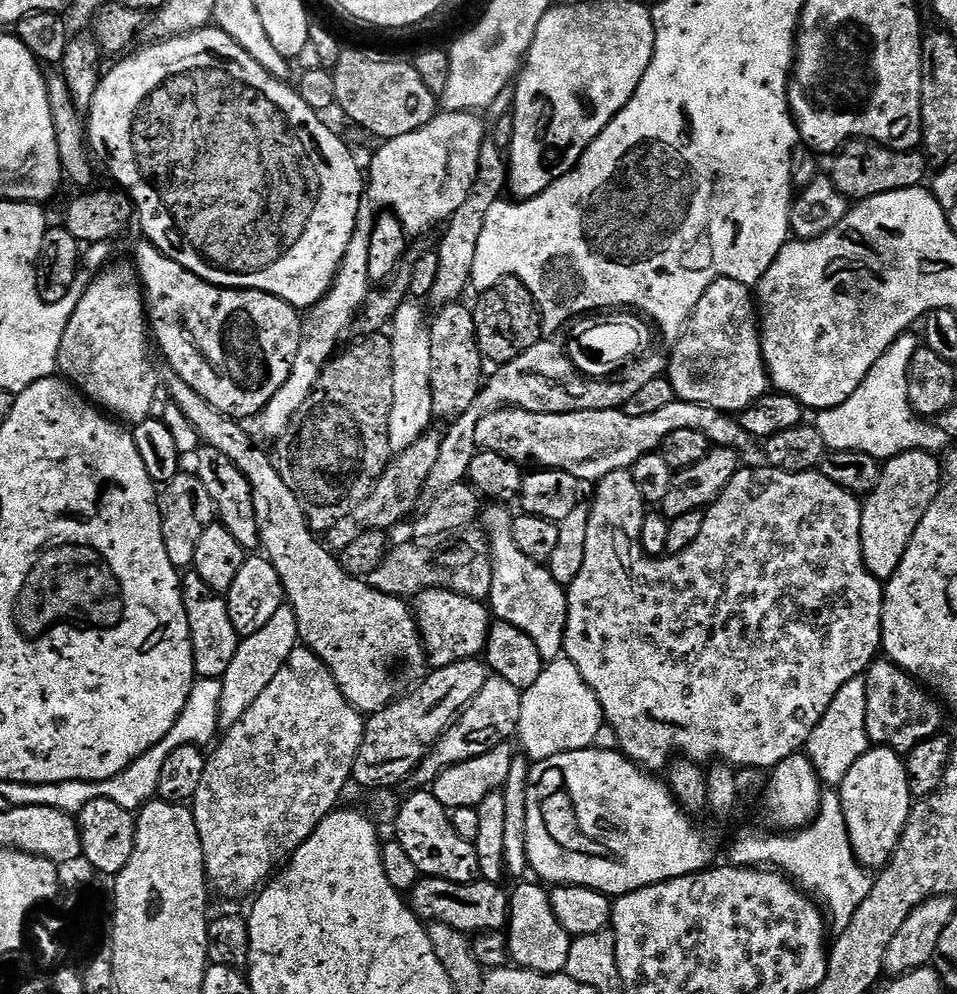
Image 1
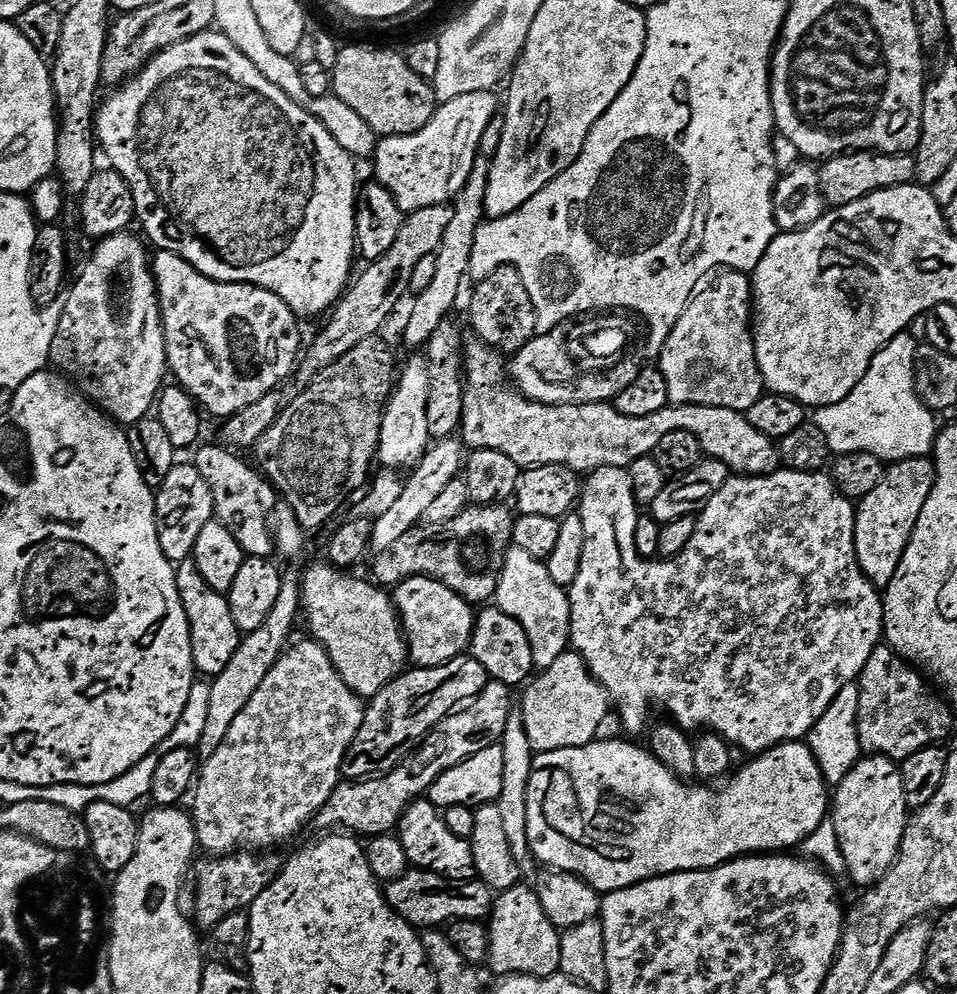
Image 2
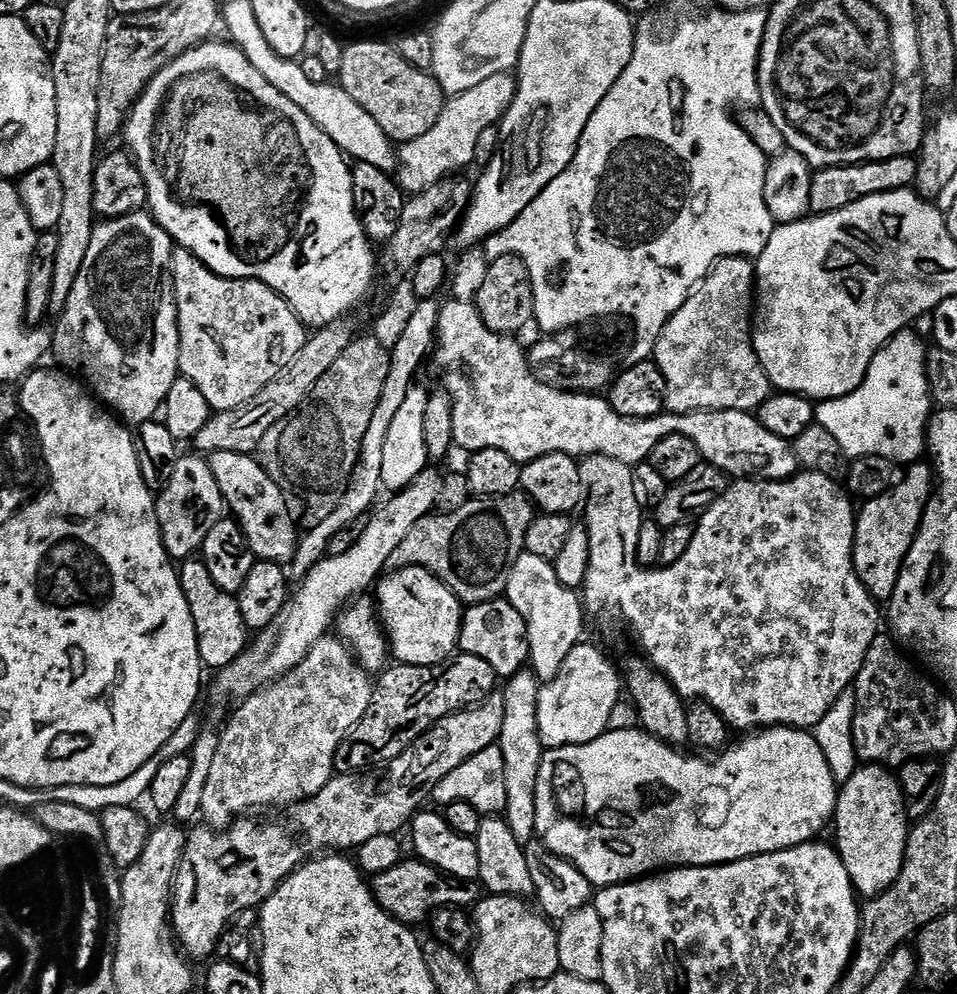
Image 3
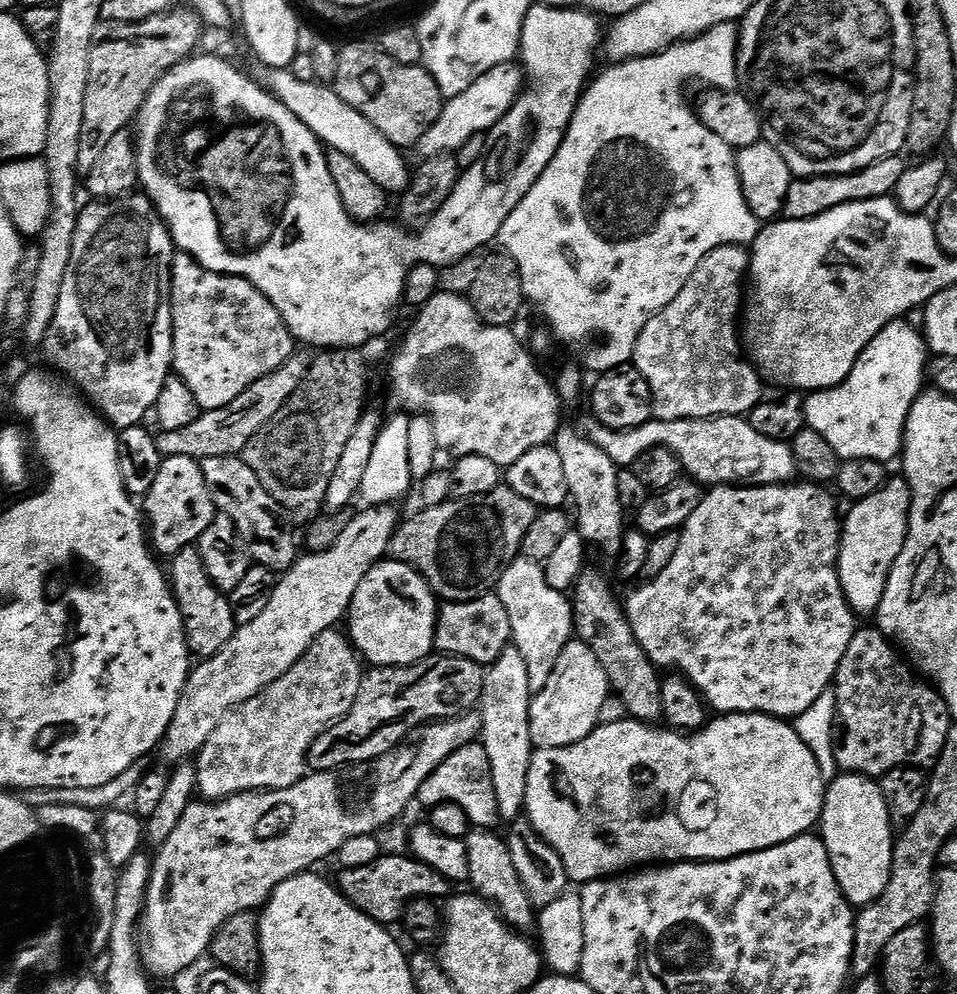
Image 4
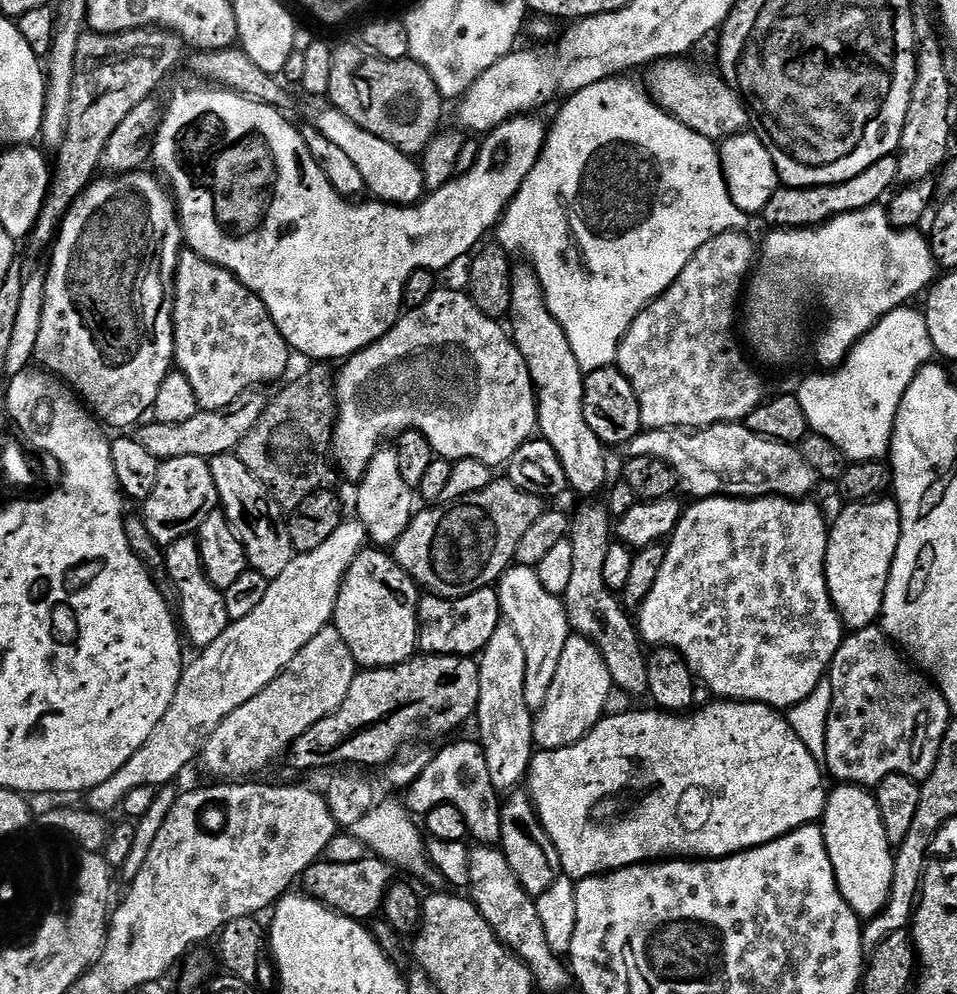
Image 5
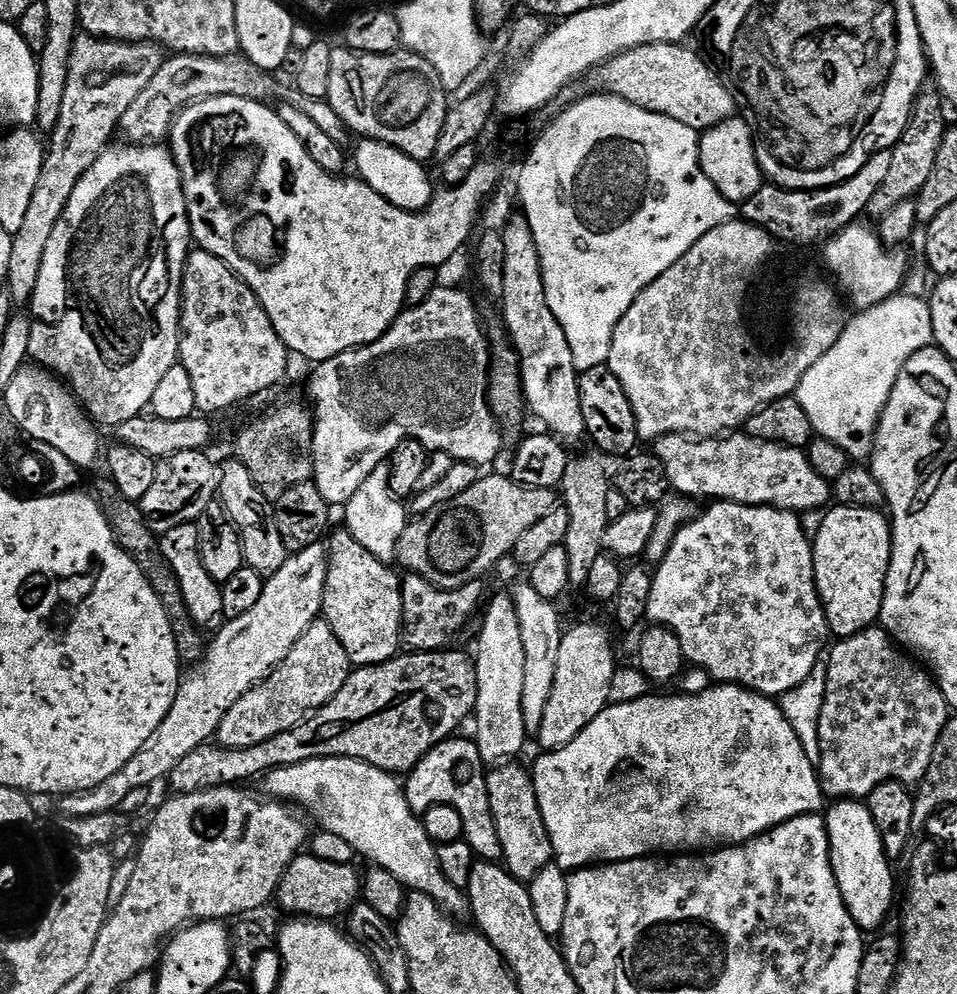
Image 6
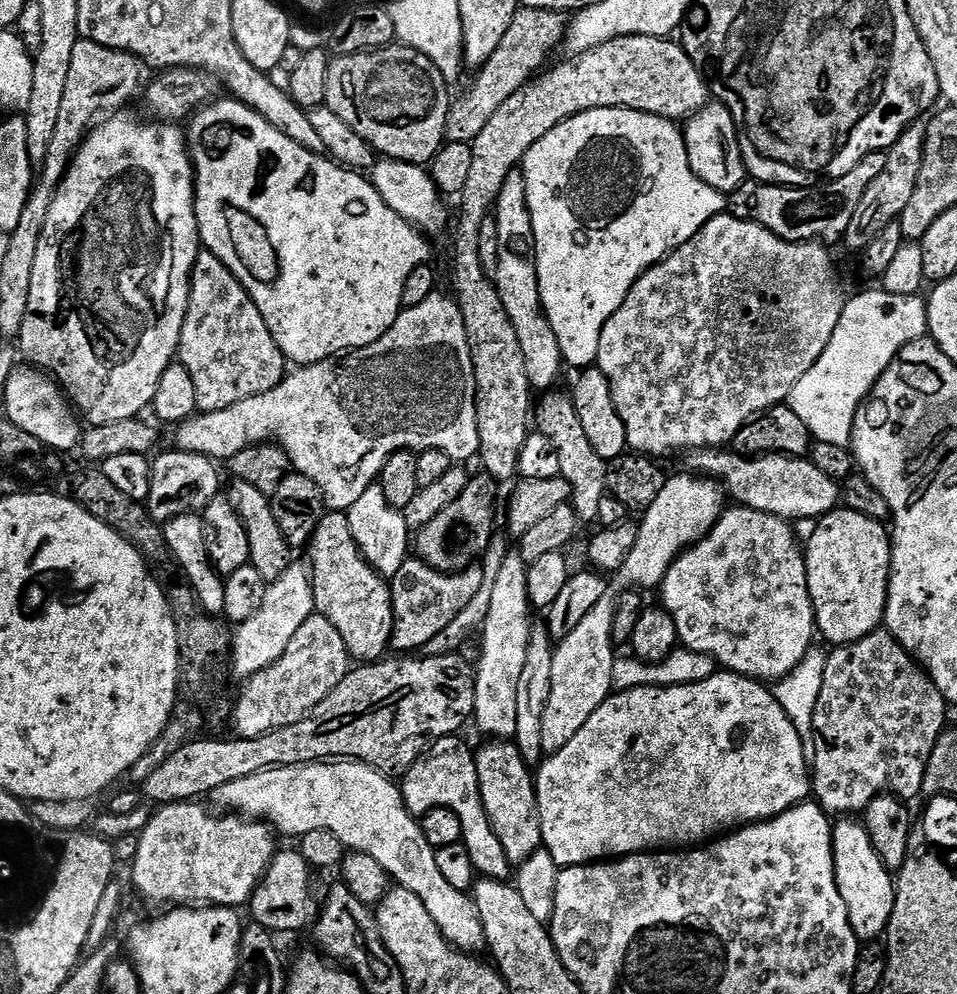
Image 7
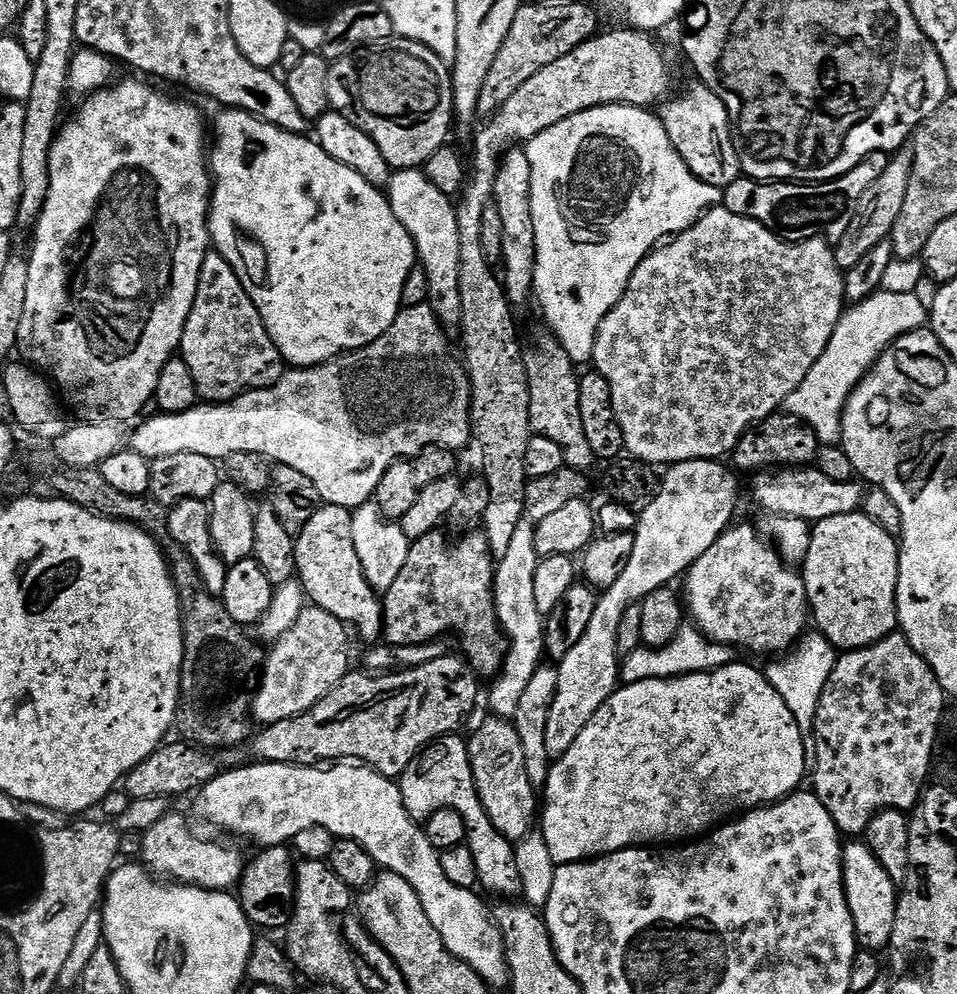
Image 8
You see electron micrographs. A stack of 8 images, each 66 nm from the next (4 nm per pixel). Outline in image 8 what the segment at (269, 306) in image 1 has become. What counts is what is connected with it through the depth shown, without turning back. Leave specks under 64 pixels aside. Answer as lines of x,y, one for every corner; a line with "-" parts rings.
212,250
204,257
190,314
180,339
179,355
189,368
195,395
204,402
233,400
243,392
269,388
285,374
286,361
268,339
262,318
234,270

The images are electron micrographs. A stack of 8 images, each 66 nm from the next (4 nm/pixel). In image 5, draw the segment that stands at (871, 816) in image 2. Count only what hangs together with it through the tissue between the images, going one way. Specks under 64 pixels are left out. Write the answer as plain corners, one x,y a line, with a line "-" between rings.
855,784
831,789
822,817
824,845
830,854
838,890
861,918
871,918
888,904
894,874
894,846
886,838
878,802
869,789

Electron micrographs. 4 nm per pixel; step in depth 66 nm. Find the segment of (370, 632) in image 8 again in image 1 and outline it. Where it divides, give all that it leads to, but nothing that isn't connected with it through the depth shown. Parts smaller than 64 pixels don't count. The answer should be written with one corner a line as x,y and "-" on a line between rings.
439,586
431,587
425,587
414,600
416,624
431,667
445,668
459,660
477,659
488,645
489,609
481,601
468,596
459,596
457,592

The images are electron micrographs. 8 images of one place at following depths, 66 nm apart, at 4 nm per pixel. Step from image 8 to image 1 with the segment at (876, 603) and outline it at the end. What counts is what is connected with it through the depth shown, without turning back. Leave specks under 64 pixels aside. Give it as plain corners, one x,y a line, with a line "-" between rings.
904,452
883,465
878,486
868,493
860,509
860,546
870,575
887,582
898,570
910,538
940,492
941,483
941,461
930,452

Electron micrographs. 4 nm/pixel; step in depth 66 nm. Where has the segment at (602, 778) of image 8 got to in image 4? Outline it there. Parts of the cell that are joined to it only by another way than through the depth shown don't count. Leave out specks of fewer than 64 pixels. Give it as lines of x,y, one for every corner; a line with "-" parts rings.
729,712
716,714
691,734
683,731
669,730
664,726
653,726
641,720
625,718
622,722
601,724
582,742
574,742
565,748
536,748
532,753
528,779
552,780
548,793
533,801
534,812
531,819
541,839
549,844
561,856
569,881
587,882
603,880
641,866
667,866
685,862
707,862
709,860
733,860
735,856
745,856
751,852
761,852
767,848
778,846
782,842
790,842
794,838
811,833
819,825
820,815
824,813
824,793
826,777
818,766
814,754
810,754
810,746
798,738
795,727
779,716
767,716
761,712

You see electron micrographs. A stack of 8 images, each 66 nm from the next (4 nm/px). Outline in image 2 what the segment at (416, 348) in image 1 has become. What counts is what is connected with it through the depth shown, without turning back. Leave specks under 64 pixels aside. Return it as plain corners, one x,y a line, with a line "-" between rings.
420,354
411,355
412,357
399,371
393,392
389,396
388,404
384,411
382,430
379,434
379,450
377,452
377,461
382,465
384,464
385,469
398,470
394,468
400,468
406,466
406,468
419,463
421,457
427,452
430,446
430,439
428,436
428,421
426,420
426,406
428,404
428,363
425,357

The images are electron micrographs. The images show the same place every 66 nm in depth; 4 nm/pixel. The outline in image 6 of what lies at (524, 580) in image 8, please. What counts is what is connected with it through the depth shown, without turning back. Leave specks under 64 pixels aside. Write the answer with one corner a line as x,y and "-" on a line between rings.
511,595
496,596
489,602
488,609
484,612
484,621
480,624
480,637
476,640
474,663
476,665
474,739
480,751
480,757
488,766
499,766
505,762
515,761
517,759
515,756
524,748
524,739
529,739
530,733
526,730
526,724
522,718
522,681
526,675
526,650
522,650
522,630

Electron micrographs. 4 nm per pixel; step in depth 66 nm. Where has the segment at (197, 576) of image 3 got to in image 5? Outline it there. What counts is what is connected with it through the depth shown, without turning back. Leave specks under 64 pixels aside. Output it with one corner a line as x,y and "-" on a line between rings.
187,535
178,538
174,543
166,548
163,553
164,568
168,572
168,580
170,584
176,587
176,596
180,599
180,612
178,608
178,620
182,625
183,635
190,643
196,647
196,650
202,650
206,646
210,646
210,642
214,642
229,626
228,611
226,610
226,602
221,589
212,585
210,578
205,574
202,566
202,558
200,557
200,546
195,535

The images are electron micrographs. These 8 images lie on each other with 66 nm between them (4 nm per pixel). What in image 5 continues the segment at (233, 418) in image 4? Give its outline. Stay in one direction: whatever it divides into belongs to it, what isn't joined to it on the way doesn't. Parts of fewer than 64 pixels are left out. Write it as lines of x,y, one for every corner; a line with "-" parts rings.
263,391
243,392
238,398
234,398
234,402
230,402
230,406
222,406
218,410
209,412
197,410
186,422
169,423
153,419
151,424
145,423
139,429
141,432
138,432
138,439
142,442
142,446
146,446
146,450
150,450
150,454
154,454
154,458
159,461
191,455
211,458
218,454
235,452
242,438
246,438
246,434
254,430
254,426
262,418
264,409
268,407
269,397
263,396
260,392

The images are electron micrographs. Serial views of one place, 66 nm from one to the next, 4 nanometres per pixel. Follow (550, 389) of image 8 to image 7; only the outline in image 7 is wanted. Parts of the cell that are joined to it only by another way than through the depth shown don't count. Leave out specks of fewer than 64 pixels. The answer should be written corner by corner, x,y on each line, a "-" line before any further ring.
548,396
534,412
534,422
544,437
549,438
558,449
560,475
570,482
572,508
581,522
595,523
599,516
600,502
607,495
608,467
607,461
594,454
594,448
587,441
586,432
578,421
575,406
567,396

